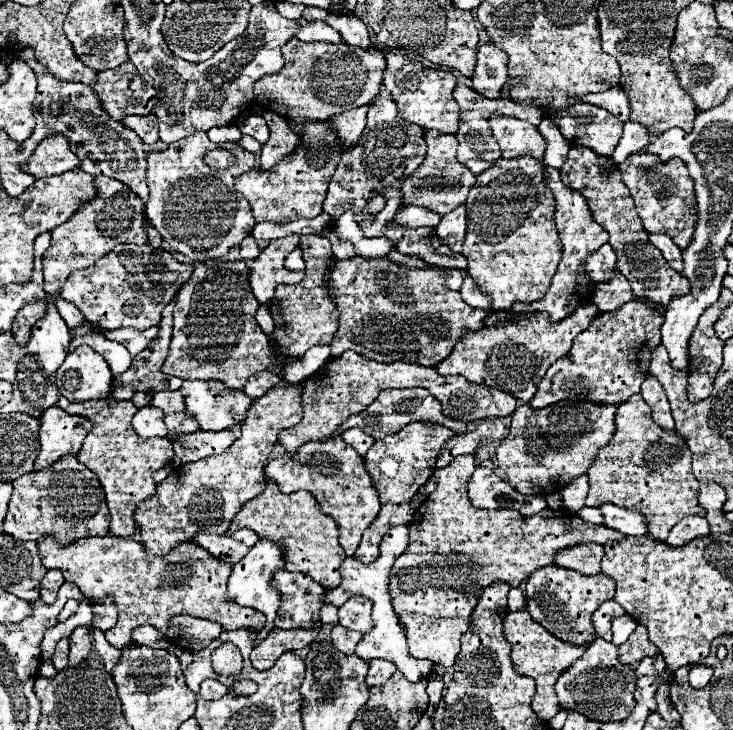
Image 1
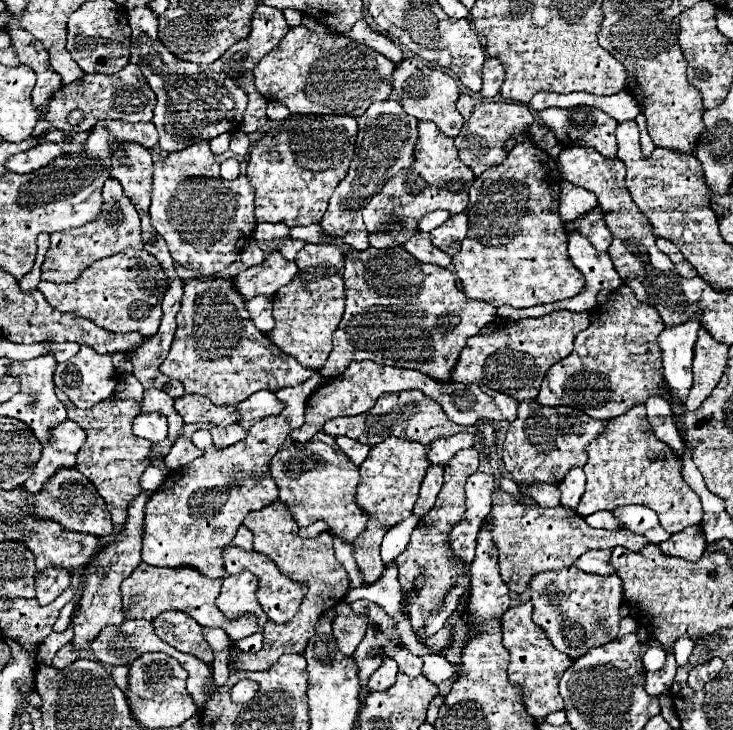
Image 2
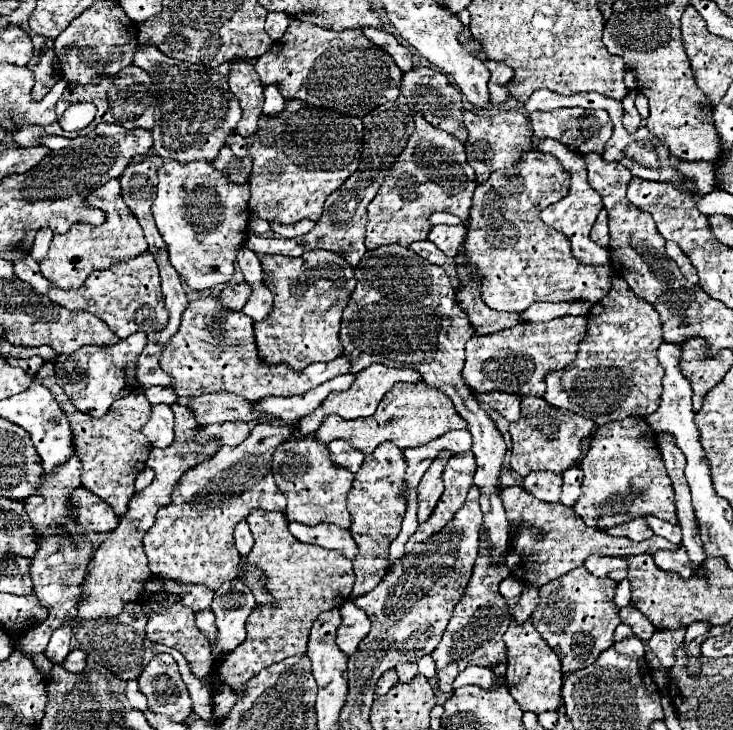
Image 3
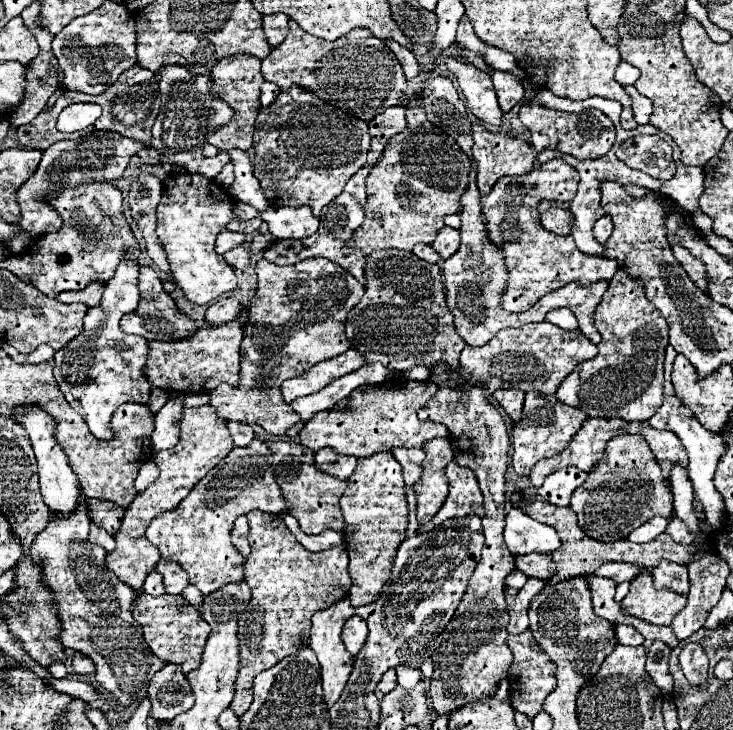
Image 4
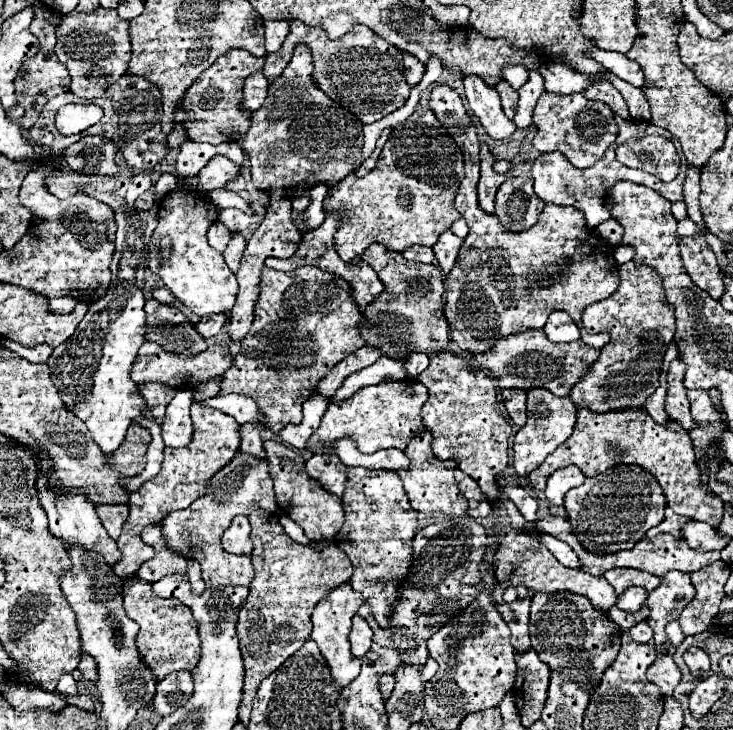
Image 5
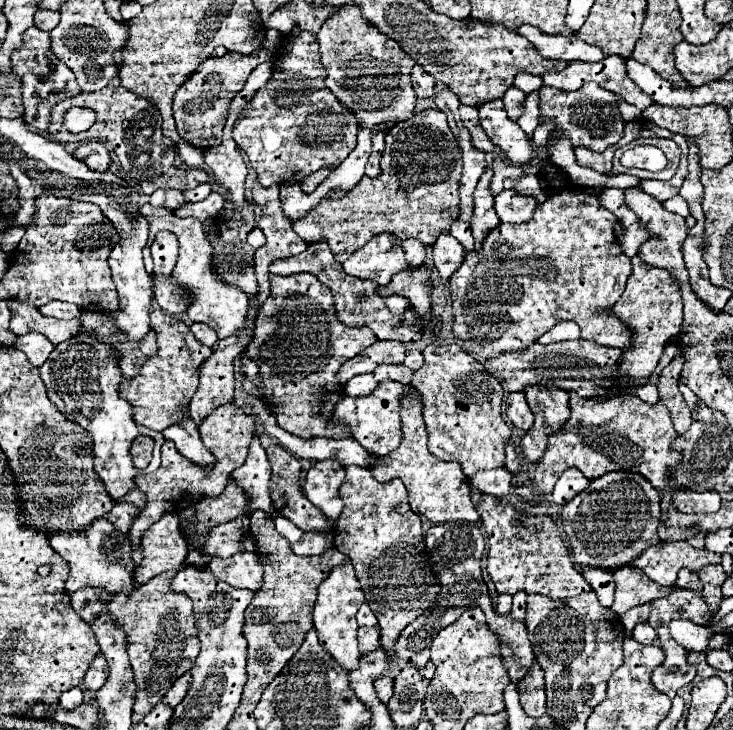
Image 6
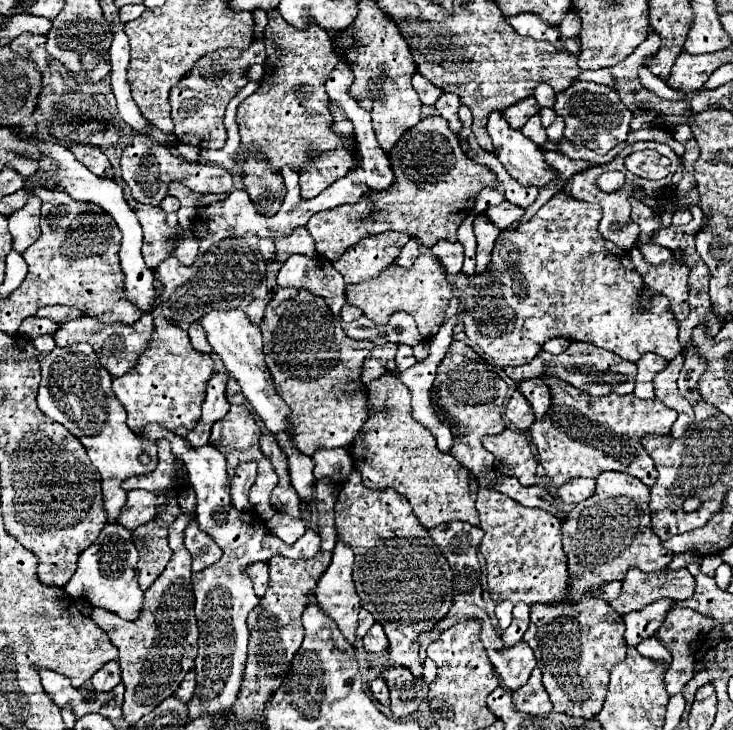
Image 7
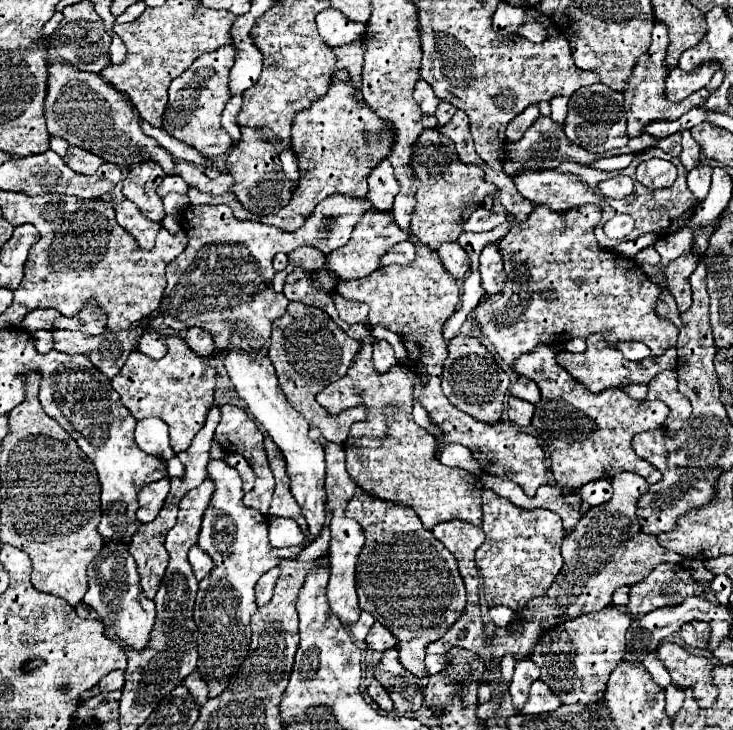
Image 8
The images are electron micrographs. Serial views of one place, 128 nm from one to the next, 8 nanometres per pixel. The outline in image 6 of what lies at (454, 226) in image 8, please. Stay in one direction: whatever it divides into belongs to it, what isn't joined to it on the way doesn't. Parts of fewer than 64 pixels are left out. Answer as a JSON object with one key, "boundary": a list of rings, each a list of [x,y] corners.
{"boundary":[[[424,110],[418,112],[412,120],[392,126],[386,132],[386,150],[382,154],[382,174],[378,178],[362,178],[356,188],[352,188],[344,198],[324,198],[318,208],[314,208],[304,220],[292,222],[294,232],[312,242],[328,242],[334,258],[342,264],[350,258],[352,252],[370,242],[372,236],[380,232],[390,232],[400,240],[416,238],[424,246],[432,246],[440,234],[448,234],[452,222],[460,214],[460,176],[462,176],[462,156],[460,146],[456,144],[454,134],[446,124],[446,116],[440,110]]]}

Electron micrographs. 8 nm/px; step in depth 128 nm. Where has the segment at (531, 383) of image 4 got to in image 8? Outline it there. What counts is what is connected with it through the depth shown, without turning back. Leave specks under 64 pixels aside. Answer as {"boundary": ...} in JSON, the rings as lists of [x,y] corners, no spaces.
{"boundary":[[[588,336],[586,340],[588,350],[582,354],[570,354],[570,352],[562,352],[558,356],[558,362],[578,380],[582,382],[586,388],[590,388],[592,392],[602,392],[606,388],[622,388],[628,384],[648,384],[656,374],[664,372],[664,370],[672,370],[678,364],[678,354],[676,348],[670,348],[670,352],[664,352],[660,356],[648,356],[642,362],[630,362],[626,360],[620,350],[612,344],[608,344],[608,340],[604,340],[602,336]]]}

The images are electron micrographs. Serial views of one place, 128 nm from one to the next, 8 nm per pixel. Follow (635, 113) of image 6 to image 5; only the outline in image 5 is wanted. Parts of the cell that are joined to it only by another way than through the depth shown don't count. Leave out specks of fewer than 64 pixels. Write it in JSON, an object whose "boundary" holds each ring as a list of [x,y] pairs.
{"boundary":[[[600,80],[598,84],[592,84],[588,90],[584,90],[584,94],[586,94],[588,98],[592,98],[592,100],[602,100],[602,102],[606,102],[606,104],[614,110],[614,114],[618,114],[620,118],[630,118],[628,106],[624,104],[624,98],[620,96],[620,92],[618,92],[612,84]]]}

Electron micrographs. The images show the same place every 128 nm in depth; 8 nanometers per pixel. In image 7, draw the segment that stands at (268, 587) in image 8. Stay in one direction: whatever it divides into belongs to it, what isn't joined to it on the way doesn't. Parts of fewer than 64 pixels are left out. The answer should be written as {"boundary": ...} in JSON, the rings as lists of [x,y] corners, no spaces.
{"boundary":[[[258,562],[258,564],[252,564],[248,566],[248,576],[252,578],[254,582],[254,590],[256,590],[256,596],[262,598],[268,590],[268,580],[270,580],[270,574],[268,574],[268,564],[264,562]]]}

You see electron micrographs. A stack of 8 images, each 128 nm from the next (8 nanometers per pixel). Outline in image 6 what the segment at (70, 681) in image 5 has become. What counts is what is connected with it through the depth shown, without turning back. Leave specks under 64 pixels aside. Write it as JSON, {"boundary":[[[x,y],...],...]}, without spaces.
{"boundary":[[[72,688],[72,690],[66,690],[62,696],[60,696],[60,704],[66,708],[66,710],[72,710],[72,708],[78,708],[84,700],[84,694],[80,688]]]}

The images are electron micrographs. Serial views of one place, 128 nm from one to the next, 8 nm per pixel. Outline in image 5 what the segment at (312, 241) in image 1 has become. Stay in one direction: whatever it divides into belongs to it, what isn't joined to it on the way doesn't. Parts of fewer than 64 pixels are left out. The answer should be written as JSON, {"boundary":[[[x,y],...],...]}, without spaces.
{"boundary":[[[300,266],[292,272],[278,272],[270,268],[262,268],[262,292],[260,300],[254,308],[254,322],[248,336],[240,342],[240,352],[236,362],[224,374],[222,392],[220,394],[244,394],[258,402],[262,414],[268,418],[268,428],[278,434],[286,424],[302,422],[302,404],[316,396],[318,382],[328,376],[328,372],[348,354],[364,346],[360,336],[362,314],[352,298],[350,286],[336,274],[322,272],[314,266]]]}

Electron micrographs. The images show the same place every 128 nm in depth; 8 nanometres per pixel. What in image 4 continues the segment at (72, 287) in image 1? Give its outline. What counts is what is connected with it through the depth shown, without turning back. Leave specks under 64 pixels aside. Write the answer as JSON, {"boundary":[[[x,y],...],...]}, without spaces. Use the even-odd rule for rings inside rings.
{"boundary":[[[148,266],[140,268],[140,280],[138,280],[138,288],[140,288],[140,304],[138,310],[132,314],[126,314],[120,322],[120,328],[128,334],[136,334],[142,336],[146,340],[160,340],[160,342],[174,342],[174,340],[182,340],[186,336],[192,336],[198,332],[194,320],[190,320],[186,314],[182,314],[174,300],[162,290],[162,282],[156,276],[156,272]],[[94,282],[94,284],[90,284],[88,288],[84,288],[80,292],[62,292],[58,296],[58,300],[64,302],[64,304],[82,302],[86,306],[98,306],[98,302],[102,298],[102,292],[104,292],[104,286],[106,286],[104,282]]]}

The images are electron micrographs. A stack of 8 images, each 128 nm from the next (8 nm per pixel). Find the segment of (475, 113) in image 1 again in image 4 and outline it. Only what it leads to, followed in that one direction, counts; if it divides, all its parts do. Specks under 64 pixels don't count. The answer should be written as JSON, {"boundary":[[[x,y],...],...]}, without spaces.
{"boundary":[[[480,124],[472,126],[472,138],[474,138],[474,148],[472,156],[478,162],[478,190],[480,194],[488,194],[492,186],[500,180],[500,176],[520,176],[524,172],[530,172],[536,162],[536,152],[530,144],[522,140],[514,140],[508,134],[492,134]]]}

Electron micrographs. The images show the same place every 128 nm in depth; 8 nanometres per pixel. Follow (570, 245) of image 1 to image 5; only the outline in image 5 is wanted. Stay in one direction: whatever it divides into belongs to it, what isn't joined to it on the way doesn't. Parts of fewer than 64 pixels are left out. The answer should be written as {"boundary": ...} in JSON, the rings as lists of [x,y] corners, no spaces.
{"boundary":[[[610,218],[610,220],[602,222],[600,226],[596,226],[596,234],[598,234],[598,236],[602,236],[608,244],[618,246],[618,244],[620,244],[620,240],[622,240],[624,230],[622,230],[622,226],[620,226],[614,218]]]}

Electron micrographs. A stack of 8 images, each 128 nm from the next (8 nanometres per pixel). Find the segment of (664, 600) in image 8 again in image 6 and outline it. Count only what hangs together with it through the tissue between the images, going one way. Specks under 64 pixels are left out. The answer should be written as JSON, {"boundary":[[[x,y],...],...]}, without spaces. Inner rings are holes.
{"boundary":[[[634,566],[618,568],[614,572],[614,580],[616,580],[616,598],[610,608],[616,614],[624,614],[634,606],[652,602],[656,598],[664,598],[668,596],[668,592],[672,592],[672,586],[660,586],[648,580],[648,576],[644,576],[644,572]],[[680,570],[678,572],[678,580],[674,584],[674,588],[688,588],[688,590],[694,590],[694,592],[700,592],[700,578],[696,572],[692,570]]]}

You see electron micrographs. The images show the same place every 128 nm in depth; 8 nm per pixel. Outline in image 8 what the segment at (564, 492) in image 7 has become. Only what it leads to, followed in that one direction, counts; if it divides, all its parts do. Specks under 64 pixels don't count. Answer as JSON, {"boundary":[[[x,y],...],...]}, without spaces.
{"boundary":[[[594,480],[590,484],[584,484],[580,488],[580,494],[582,494],[582,500],[590,506],[598,506],[598,504],[604,504],[612,498],[612,486],[610,486],[610,480]]]}

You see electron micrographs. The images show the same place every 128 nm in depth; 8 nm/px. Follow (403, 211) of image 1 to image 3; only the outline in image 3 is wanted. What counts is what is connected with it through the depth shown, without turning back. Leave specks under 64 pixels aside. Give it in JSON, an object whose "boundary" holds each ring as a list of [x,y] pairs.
{"boundary":[[[436,212],[430,216],[430,222],[432,224],[460,224],[462,220],[450,212]]]}

